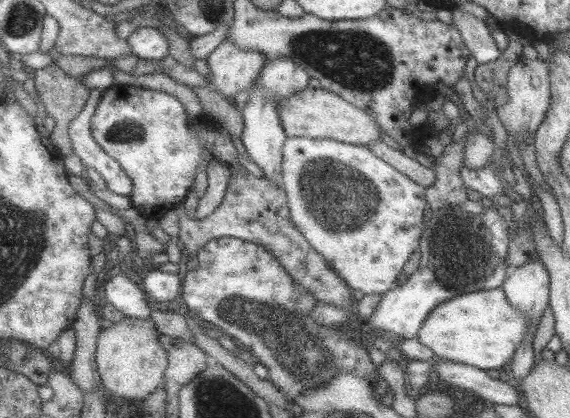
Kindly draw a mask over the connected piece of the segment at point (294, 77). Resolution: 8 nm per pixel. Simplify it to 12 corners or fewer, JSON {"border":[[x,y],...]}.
{"border":[[288,58],[266,60],[240,109],[245,154],[280,182],[277,100],[308,85]]}

